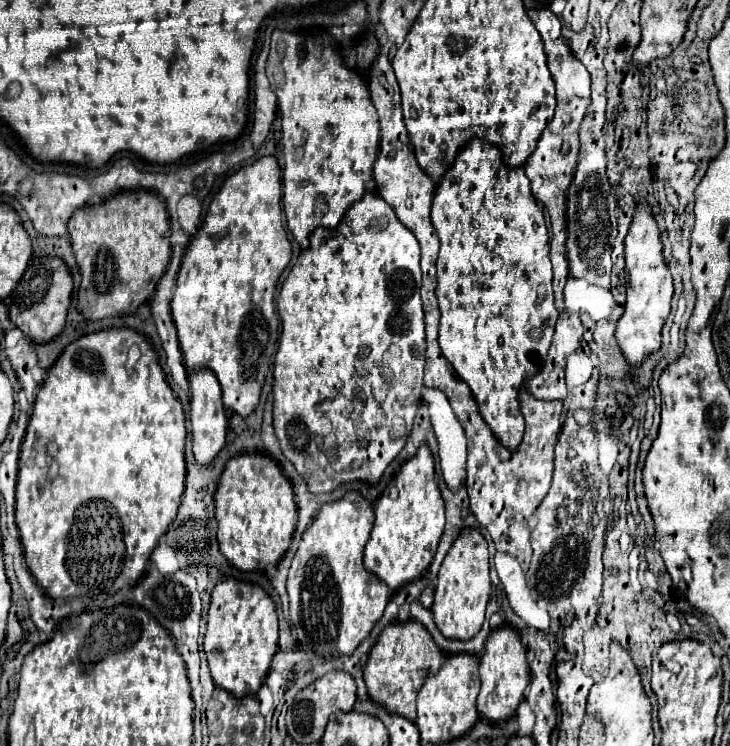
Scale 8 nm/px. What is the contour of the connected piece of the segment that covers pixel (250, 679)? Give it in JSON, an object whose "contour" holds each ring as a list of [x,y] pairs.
{"contour":[[[221,578],[211,594],[205,634],[205,654],[217,688],[231,692],[235,698],[255,696],[277,650],[277,612],[273,600],[259,586]]]}

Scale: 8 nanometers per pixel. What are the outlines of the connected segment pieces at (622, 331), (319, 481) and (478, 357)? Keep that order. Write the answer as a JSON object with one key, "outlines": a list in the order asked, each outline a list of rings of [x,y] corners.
{"outlines":[[[[645,198],[639,200],[629,234],[625,238],[625,260],[627,260],[625,266],[627,304],[625,304],[625,314],[617,324],[615,336],[623,350],[625,360],[631,366],[637,366],[643,362],[643,358],[647,358],[651,352],[657,352],[661,348],[661,328],[669,316],[671,298],[673,298],[673,278],[665,264],[661,232],[651,212],[651,206]]],[[[367,192],[359,202],[355,202],[337,228],[317,228],[309,236],[309,248],[303,250],[297,258],[297,264],[293,266],[289,278],[285,280],[279,296],[277,296],[277,310],[281,316],[281,338],[279,338],[279,348],[275,354],[275,380],[273,380],[273,426],[275,426],[275,436],[279,440],[281,452],[285,458],[295,466],[299,476],[307,482],[307,490],[313,494],[321,492],[333,492],[341,484],[361,480],[369,486],[377,486],[385,468],[397,458],[397,454],[405,448],[405,442],[411,434],[413,428],[413,418],[419,408],[421,400],[421,388],[423,388],[423,368],[425,368],[425,358],[421,356],[419,348],[427,348],[425,344],[425,322],[423,322],[423,310],[421,310],[421,298],[419,298],[419,288],[421,288],[421,270],[419,270],[419,242],[415,234],[405,228],[393,208],[379,198],[373,192]]],[[[475,138],[459,152],[455,166],[443,176],[435,192],[431,220],[441,242],[437,258],[437,300],[441,310],[439,344],[443,356],[451,362],[459,378],[469,384],[479,412],[491,426],[495,438],[499,438],[505,448],[517,450],[525,432],[525,420],[519,410],[519,390],[527,378],[543,368],[559,318],[553,302],[549,236],[543,208],[533,198],[523,168],[509,170],[503,164],[499,148]]]]}

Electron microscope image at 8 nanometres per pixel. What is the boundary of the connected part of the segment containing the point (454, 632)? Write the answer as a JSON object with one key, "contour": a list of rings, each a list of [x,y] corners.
{"contour":[[[465,528],[451,550],[447,552],[437,586],[435,600],[431,606],[437,628],[447,640],[471,640],[483,626],[485,608],[491,596],[491,578],[489,578],[489,552],[487,540],[475,528]]]}

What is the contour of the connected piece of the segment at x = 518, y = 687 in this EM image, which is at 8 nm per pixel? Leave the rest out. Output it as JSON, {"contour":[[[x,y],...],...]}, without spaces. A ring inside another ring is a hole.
{"contour":[[[501,626],[493,630],[485,644],[485,656],[481,658],[481,692],[477,696],[477,710],[481,718],[489,722],[505,722],[515,716],[517,706],[523,700],[523,692],[529,684],[529,664],[527,664],[527,648],[521,642],[521,636],[511,626]]]}

